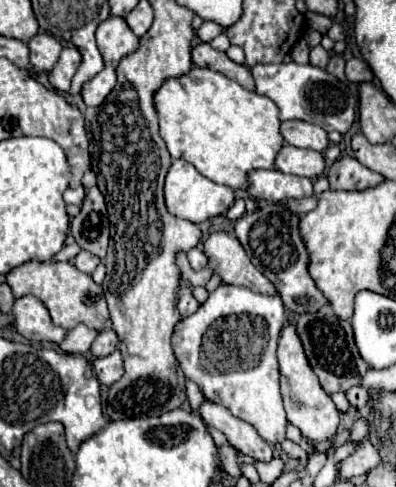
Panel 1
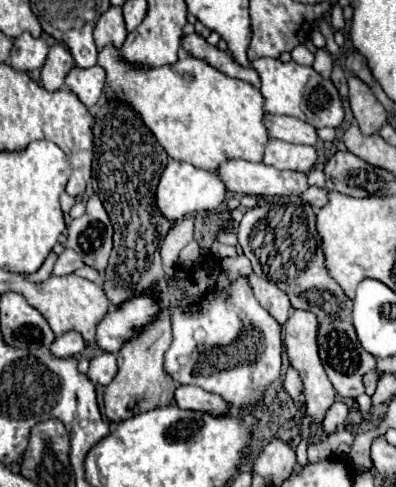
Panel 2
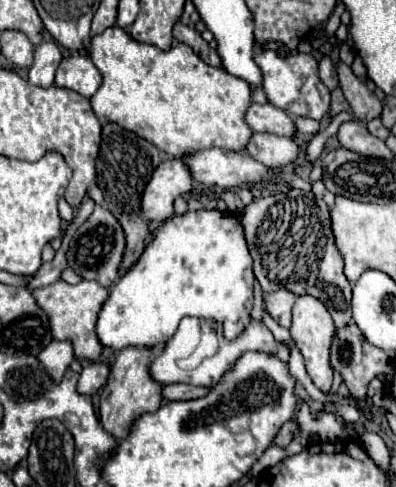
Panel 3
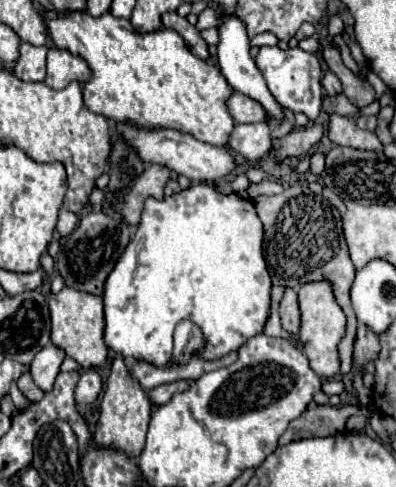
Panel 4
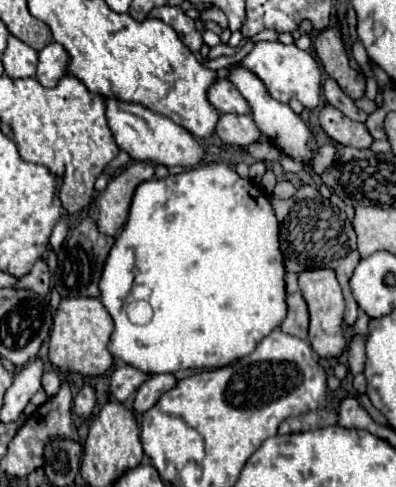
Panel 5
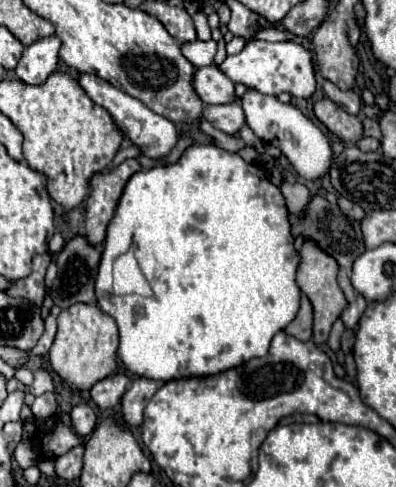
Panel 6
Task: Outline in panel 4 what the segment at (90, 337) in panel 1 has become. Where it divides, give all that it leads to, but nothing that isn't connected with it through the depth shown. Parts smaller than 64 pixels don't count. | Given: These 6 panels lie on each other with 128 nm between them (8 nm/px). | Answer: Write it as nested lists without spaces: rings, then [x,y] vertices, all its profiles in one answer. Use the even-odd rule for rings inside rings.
[[[46,346],[36,354],[36,358],[30,364],[30,376],[40,390],[44,392],[52,390],[62,360],[64,360],[64,352],[56,346]]]

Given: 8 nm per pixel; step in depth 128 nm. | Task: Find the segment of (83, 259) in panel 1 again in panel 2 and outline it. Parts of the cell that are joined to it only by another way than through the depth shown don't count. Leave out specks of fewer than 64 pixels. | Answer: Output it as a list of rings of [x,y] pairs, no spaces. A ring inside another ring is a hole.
[[[66,248],[66,250],[58,256],[58,260],[56,260],[50,276],[66,276],[66,274],[72,274],[76,268],[82,268],[82,266],[84,266],[84,264],[82,264],[80,256],[78,256],[72,248]]]

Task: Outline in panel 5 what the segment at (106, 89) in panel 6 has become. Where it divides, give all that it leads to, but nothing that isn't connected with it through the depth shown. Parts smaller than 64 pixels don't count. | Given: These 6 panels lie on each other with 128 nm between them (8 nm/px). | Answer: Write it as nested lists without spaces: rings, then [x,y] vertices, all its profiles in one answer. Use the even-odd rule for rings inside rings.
[[[106,98],[106,116],[110,130],[114,134],[116,144],[130,154],[134,160],[144,160],[144,162],[156,162],[164,166],[196,166],[202,156],[204,148],[192,138],[188,130],[178,126],[176,122],[168,120],[166,116],[160,116],[142,104],[132,104],[132,102],[122,102],[116,98]]]

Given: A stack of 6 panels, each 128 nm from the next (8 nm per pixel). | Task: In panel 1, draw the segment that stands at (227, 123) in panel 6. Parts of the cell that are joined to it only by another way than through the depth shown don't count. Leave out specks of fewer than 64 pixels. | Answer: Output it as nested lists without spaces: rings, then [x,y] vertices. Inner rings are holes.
[[[284,144],[276,156],[276,170],[304,176],[304,178],[318,178],[326,170],[326,162],[320,152],[304,150],[290,144]]]

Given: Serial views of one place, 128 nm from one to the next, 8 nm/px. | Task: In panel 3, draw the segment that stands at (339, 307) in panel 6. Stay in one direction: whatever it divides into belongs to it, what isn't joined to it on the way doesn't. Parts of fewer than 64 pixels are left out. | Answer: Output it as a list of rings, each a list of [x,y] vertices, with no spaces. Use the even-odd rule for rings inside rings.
[[[298,296],[294,310],[292,310],[290,336],[304,356],[308,376],[322,392],[328,392],[332,386],[332,366],[330,366],[328,356],[330,356],[330,346],[332,346],[334,334],[336,334],[336,326],[332,322],[330,312],[324,308],[324,304],[320,304],[320,300],[316,300],[314,296]]]

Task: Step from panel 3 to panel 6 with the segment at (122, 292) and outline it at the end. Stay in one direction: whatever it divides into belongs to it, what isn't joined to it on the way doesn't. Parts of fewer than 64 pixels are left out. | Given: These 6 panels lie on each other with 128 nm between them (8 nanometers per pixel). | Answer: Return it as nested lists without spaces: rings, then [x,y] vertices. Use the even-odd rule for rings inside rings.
[[[192,144],[184,150],[184,154],[180,156],[180,160],[176,164],[140,170],[130,176],[130,180],[124,186],[124,192],[118,200],[116,212],[106,228],[104,252],[102,252],[98,278],[96,278],[96,298],[98,298],[98,304],[102,306],[102,310],[116,318],[116,324],[120,330],[118,356],[132,374],[138,374],[138,376],[144,376],[150,380],[162,380],[162,382],[168,382],[172,378],[178,380],[180,376],[214,376],[216,372],[224,372],[224,368],[236,368],[236,366],[244,364],[244,360],[250,360],[256,356],[266,356],[272,336],[278,330],[284,330],[296,318],[296,312],[300,308],[300,288],[296,284],[296,268],[298,266],[300,266],[300,254],[294,248],[294,240],[292,240],[292,232],[290,232],[290,224],[288,224],[286,200],[284,200],[280,188],[270,182],[266,170],[258,164],[244,162],[240,154],[218,148],[216,144]],[[127,220],[134,228],[136,258],[140,260],[142,272],[150,280],[158,302],[140,302],[140,296],[112,296],[112,262],[118,254],[126,252],[132,244],[132,232],[128,230]]]

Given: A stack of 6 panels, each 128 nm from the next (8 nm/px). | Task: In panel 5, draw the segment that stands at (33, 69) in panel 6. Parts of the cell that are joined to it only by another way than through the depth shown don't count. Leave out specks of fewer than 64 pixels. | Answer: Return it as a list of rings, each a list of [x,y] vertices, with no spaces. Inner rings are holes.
[[[50,42],[48,46],[44,46],[38,52],[38,66],[36,66],[34,78],[42,86],[52,88],[52,86],[56,86],[60,76],[66,74],[66,62],[68,62],[68,54],[66,54],[64,46],[58,42]]]

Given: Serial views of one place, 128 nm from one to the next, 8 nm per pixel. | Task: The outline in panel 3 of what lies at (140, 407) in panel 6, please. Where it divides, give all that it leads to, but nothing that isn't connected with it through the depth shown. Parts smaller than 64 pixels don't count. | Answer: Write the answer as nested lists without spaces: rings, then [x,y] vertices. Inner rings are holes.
[[[168,384],[162,388],[162,398],[164,400],[192,400],[206,396],[208,388],[202,386],[190,386],[190,384]]]

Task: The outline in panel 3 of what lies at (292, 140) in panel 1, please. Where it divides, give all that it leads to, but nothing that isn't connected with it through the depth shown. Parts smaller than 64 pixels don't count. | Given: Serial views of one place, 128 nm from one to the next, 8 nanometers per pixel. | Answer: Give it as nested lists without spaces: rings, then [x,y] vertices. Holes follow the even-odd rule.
[[[252,102],[244,114],[244,120],[254,132],[270,132],[278,136],[292,136],[296,132],[292,118],[272,104]]]

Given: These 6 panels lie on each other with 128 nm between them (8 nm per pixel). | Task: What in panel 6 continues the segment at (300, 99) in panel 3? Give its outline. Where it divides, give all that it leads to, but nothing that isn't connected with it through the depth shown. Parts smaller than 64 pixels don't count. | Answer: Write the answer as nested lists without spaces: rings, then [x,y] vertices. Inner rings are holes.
[[[252,40],[244,46],[242,52],[234,56],[226,56],[226,60],[218,66],[234,84],[244,84],[252,90],[258,90],[262,94],[278,96],[282,92],[288,92],[296,98],[308,98],[314,94],[316,80],[314,80],[314,68],[310,62],[310,54],[296,42],[264,42],[264,40]]]

